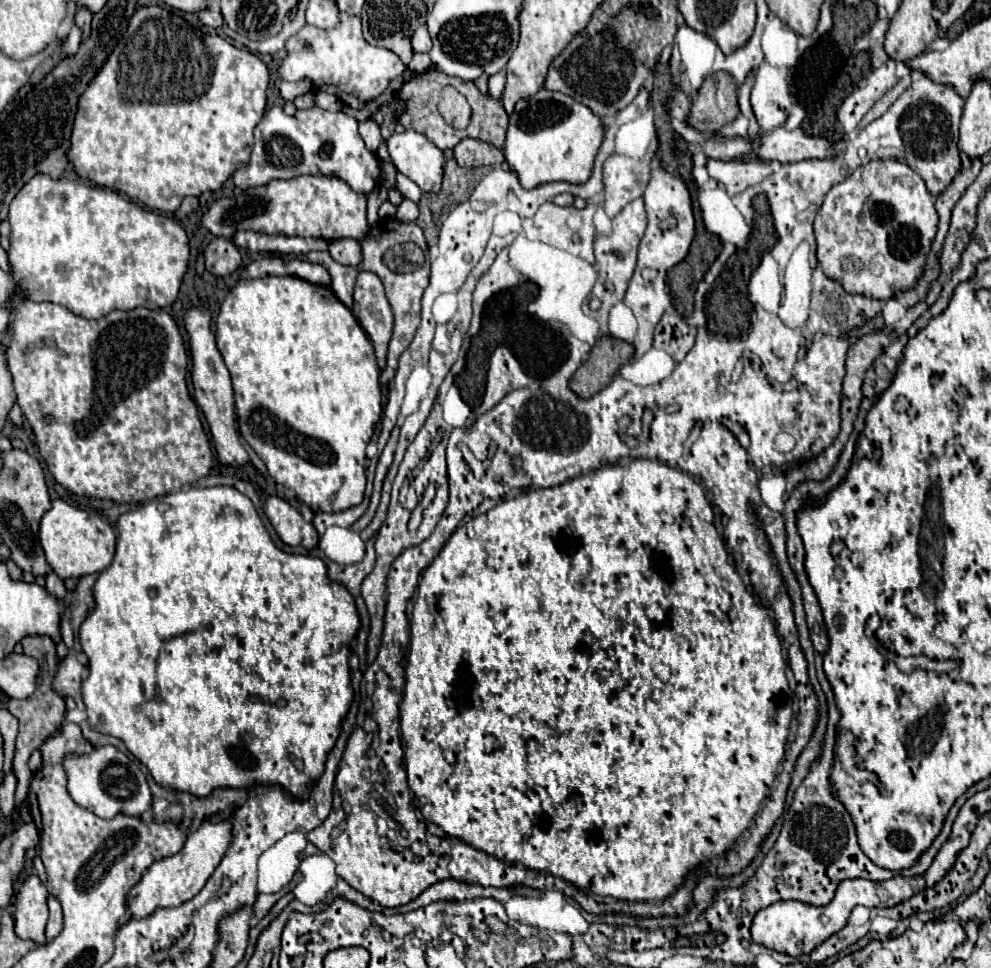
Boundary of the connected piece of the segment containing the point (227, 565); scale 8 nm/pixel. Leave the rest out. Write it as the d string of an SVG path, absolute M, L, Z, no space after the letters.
M184 486L178 492L156 496L140 508L124 512L116 520L116 554L108 568L100 572L92 586L94 610L80 626L82 652L88 656L88 672L82 680L82 698L88 722L120 738L126 748L150 770L160 786L186 790L194 796L208 796L214 788L254 788L258 784L282 784L292 796L306 796L314 776L322 774L326 756L338 738L342 718L346 716L354 692L350 686L350 642L354 640L360 618L354 598L346 588L328 576L326 562L314 556L286 554L274 546L262 518L250 498L232 486Z

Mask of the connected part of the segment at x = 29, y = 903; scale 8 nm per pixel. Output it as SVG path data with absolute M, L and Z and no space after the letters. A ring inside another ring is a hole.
M30 874L22 886L16 892L16 910L14 910L14 922L16 922L16 934L20 938L34 940L38 944L46 944L44 928L48 920L48 892L44 882Z

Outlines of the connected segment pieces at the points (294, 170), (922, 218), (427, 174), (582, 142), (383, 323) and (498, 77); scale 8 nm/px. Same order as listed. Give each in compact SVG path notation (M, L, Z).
M280 106L266 110L254 128L254 146L248 164L240 166L232 180L238 188L246 190L254 184L266 184L274 178L294 178L300 174L334 172L342 176L356 192L370 194L380 184L380 164L376 154L366 152L358 136L358 122L344 112L330 112L322 108L296 110L294 116L282 112Z
M872 160L870 164L854 170L844 182L832 186L826 194L826 200L814 220L818 242L816 256L826 276L840 280L846 292L862 292L870 298L892 298L892 294L914 286L930 252L936 226L938 214L934 208L934 196L928 192L924 180L908 164L898 160Z
M414 130L392 132L386 138L386 146L396 170L414 180L422 192L436 194L440 190L446 158L426 136Z
M542 88L528 98L526 110L524 100L520 100L508 118L510 122L502 152L510 168L516 172L522 188L536 188L538 184L560 180L582 184L590 178L590 168L604 132L600 118L594 116L590 108L562 92Z
M360 272L354 288L354 304L352 312L372 338L376 348L378 366L386 366L388 342L392 338L392 310L384 294L384 286L380 278L372 272Z
M494 74L494 76L490 76L490 90L488 90L488 94L492 96L492 98L496 98L496 100L500 100L500 94L502 94L502 90L504 90L504 76L502 74Z

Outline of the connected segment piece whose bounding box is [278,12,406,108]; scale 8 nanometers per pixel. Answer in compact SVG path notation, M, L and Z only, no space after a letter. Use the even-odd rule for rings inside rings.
M344 12L338 18L340 24L332 30L304 26L296 36L288 38L284 44L286 58L282 60L278 72L286 82L310 78L316 90L330 92L338 96L342 104L352 108L362 108L366 102L376 100L386 90L386 86L406 70L406 66L402 60L398 60L398 56L394 56L394 52L370 46L364 40L360 18L346 18ZM302 42L310 42L312 50L306 50Z

